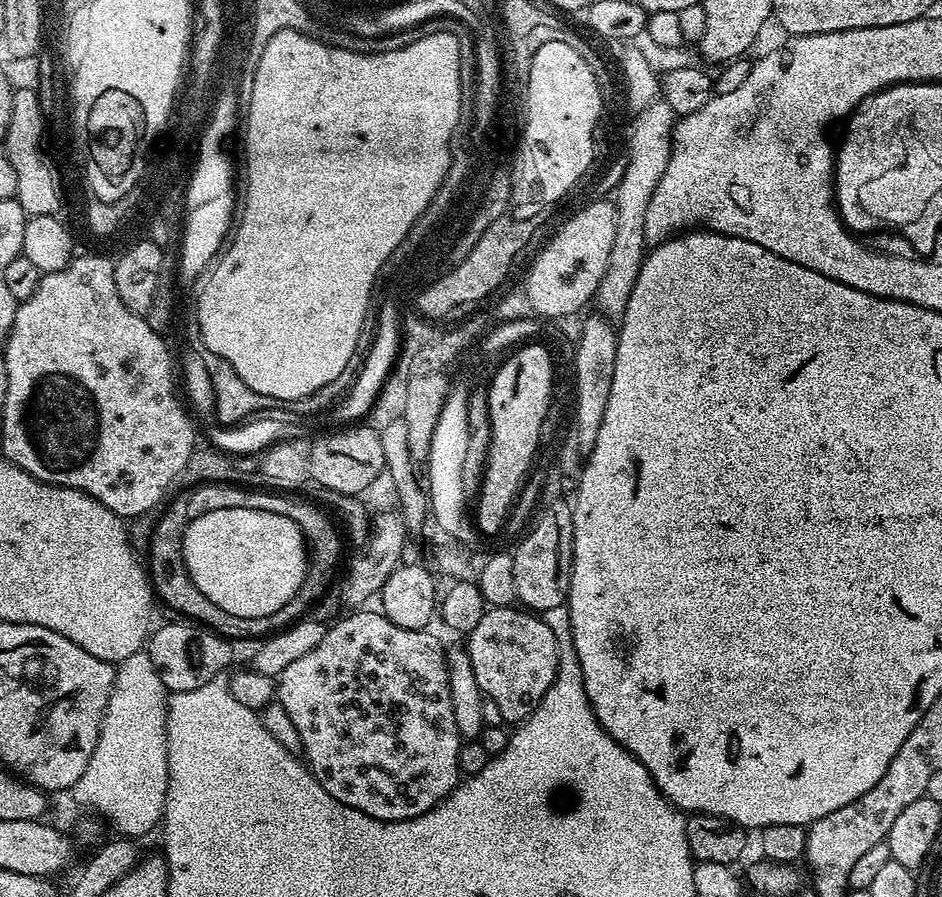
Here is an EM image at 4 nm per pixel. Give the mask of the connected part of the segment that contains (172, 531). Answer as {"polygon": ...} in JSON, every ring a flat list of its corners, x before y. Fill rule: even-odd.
{"polygon":[[180,492,166,508,162,516,157,520,154,530,150,536,150,562,148,561,148,573,153,591,160,599,176,613,175,615,185,619,203,624,205,627,221,630,227,635,244,636,249,628,244,618,238,618,237,615,226,613,221,607,215,606,202,594,198,586,194,586,193,579,190,578,189,571,186,570,184,560,184,536,188,526,189,518,187,516,187,493]]}

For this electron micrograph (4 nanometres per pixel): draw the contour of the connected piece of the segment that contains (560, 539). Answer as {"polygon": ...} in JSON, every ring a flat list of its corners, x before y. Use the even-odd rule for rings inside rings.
{"polygon":[[554,501,544,513,541,511,535,517,534,523,523,533,524,541,512,552,516,599,533,613,542,614,551,608,561,607,568,599,574,542,572,509,571,503]]}

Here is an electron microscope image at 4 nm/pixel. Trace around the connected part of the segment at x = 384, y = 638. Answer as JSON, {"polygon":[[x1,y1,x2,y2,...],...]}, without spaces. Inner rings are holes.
{"polygon":[[368,610,337,619,310,654,282,670,278,702,298,729,307,767,330,798,338,798,375,820,418,818,449,796,462,779,462,737,450,706,446,648,432,630,406,630,394,626,379,610,364,611]]}

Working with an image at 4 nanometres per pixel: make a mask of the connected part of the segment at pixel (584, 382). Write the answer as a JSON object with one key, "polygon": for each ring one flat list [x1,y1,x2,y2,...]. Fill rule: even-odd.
{"polygon":[[599,315,588,316,580,328,580,341,575,341,576,386,574,382,574,416,576,412,576,440,580,443,581,453,592,451,606,414,606,402,610,398,610,386,614,382,614,362,616,361,617,329,612,328],[600,320,601,321,600,321],[576,390,576,394,575,394]]}

